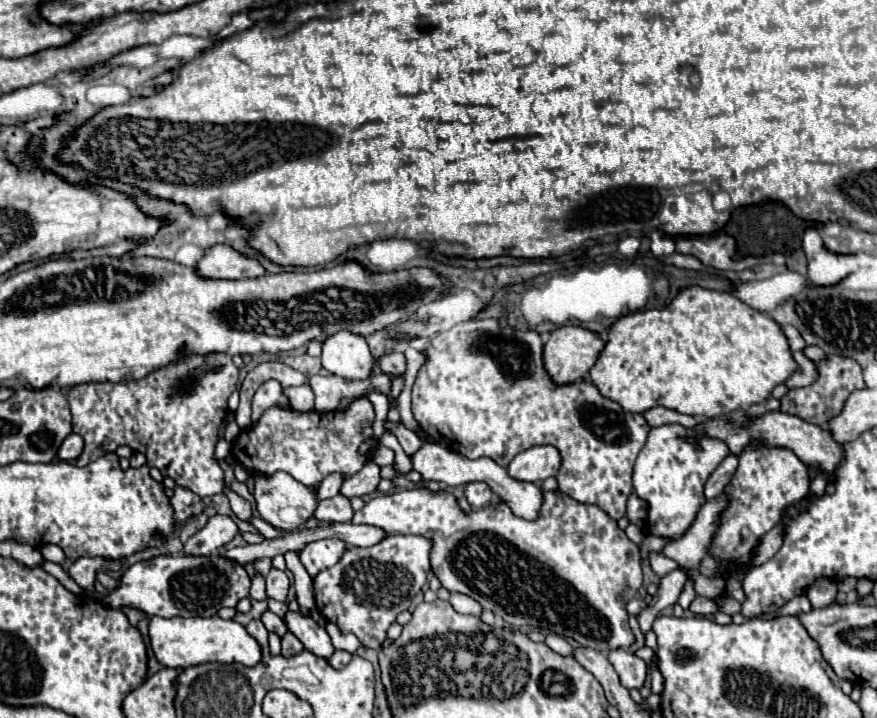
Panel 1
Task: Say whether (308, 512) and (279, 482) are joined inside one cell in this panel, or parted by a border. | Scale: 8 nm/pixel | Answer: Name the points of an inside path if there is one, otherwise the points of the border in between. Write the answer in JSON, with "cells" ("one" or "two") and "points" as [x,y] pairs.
{"cells":"one","points":[[307,498]]}

